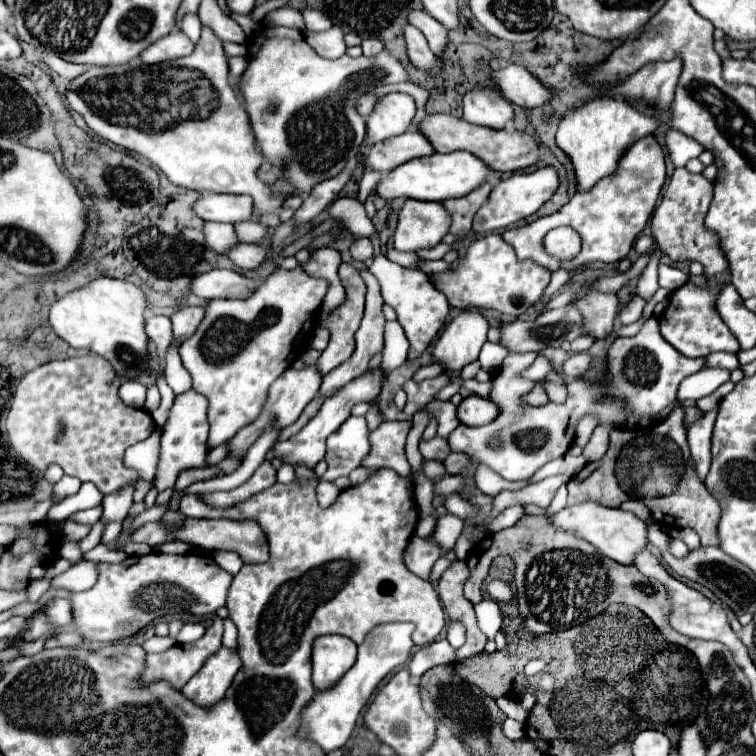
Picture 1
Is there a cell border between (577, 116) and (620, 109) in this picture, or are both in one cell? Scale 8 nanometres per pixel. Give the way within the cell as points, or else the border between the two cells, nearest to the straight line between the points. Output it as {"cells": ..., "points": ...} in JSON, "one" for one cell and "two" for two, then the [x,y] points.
{"cells":"one","points":[[613,107]]}

